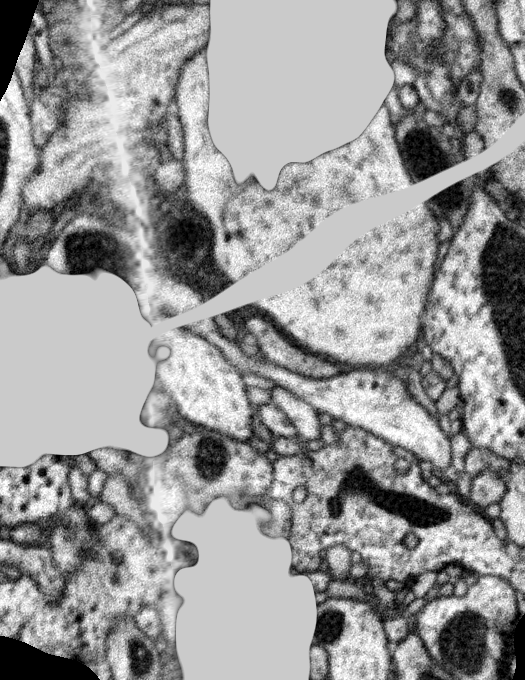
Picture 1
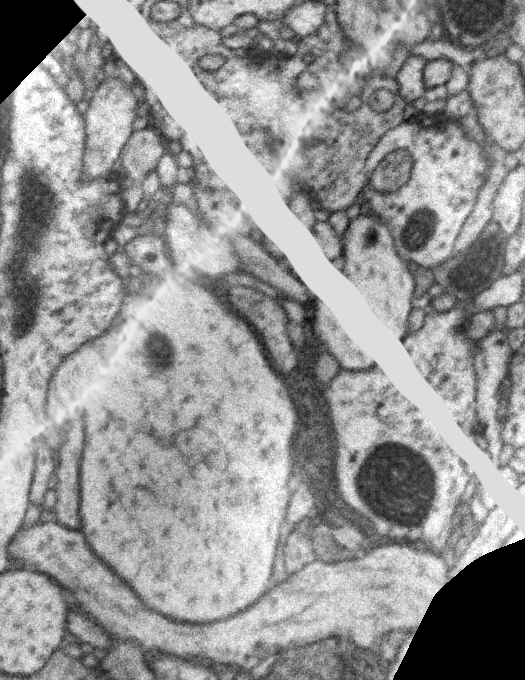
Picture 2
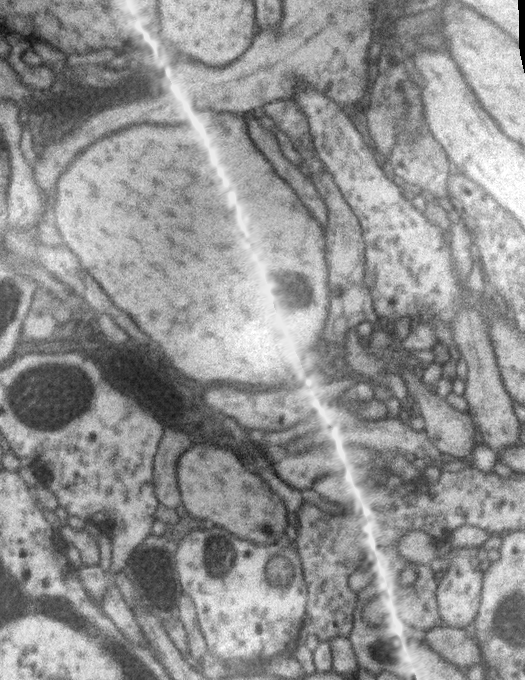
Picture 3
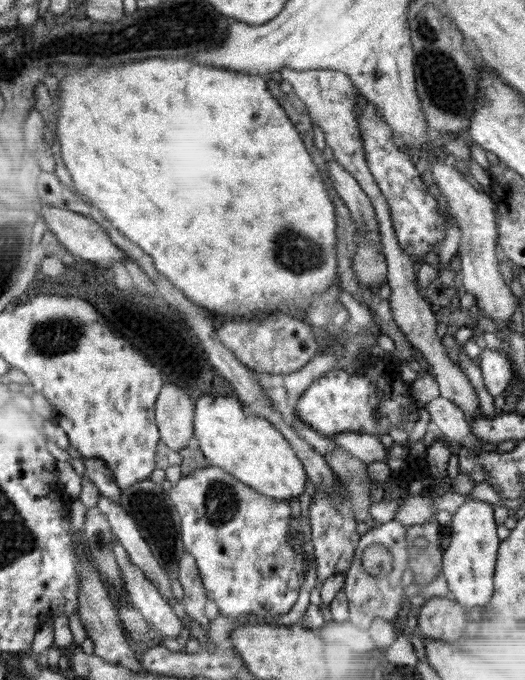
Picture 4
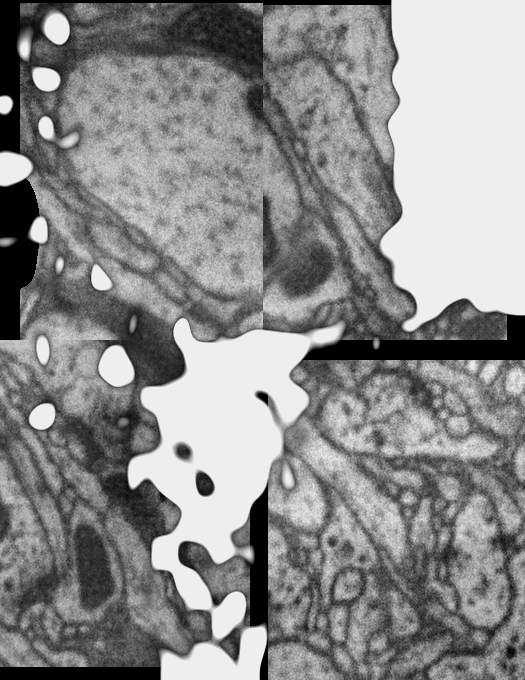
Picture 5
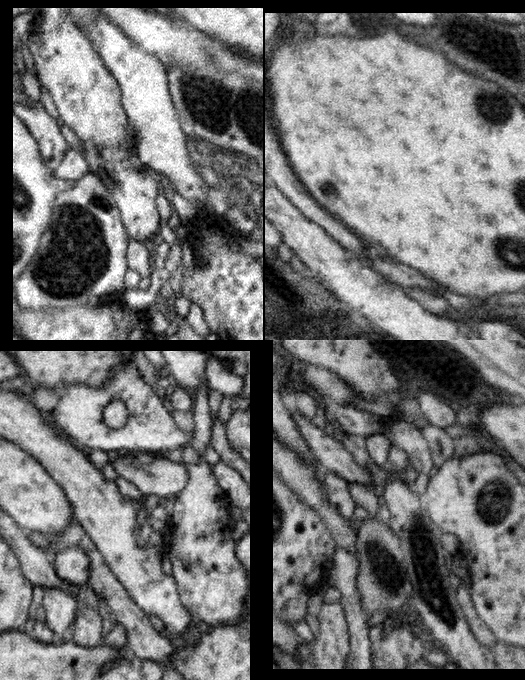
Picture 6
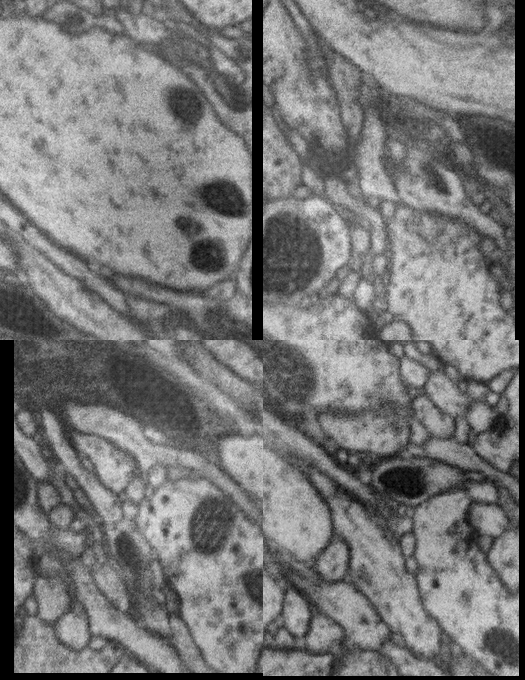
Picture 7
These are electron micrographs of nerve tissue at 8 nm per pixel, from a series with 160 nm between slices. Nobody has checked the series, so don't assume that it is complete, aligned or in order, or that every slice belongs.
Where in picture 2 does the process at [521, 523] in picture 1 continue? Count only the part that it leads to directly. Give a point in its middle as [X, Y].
[113, 106]

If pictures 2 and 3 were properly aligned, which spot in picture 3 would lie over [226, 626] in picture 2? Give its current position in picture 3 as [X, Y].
[69, 176]

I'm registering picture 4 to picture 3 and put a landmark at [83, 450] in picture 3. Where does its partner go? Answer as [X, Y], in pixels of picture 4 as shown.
[92, 390]

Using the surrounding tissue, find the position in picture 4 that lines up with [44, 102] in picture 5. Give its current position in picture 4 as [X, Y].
[24, 100]

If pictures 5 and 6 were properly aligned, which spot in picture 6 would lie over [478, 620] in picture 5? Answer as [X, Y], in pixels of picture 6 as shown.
[198, 611]

